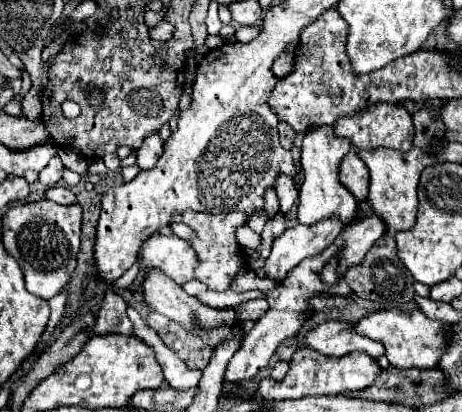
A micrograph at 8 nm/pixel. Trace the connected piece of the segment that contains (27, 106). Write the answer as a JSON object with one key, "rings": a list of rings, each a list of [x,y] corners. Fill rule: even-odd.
{"rings":[[[29,89],[29,93],[25,95],[23,103],[21,103],[21,113],[27,119],[37,119],[41,115],[41,99],[39,99],[39,91]]]}

